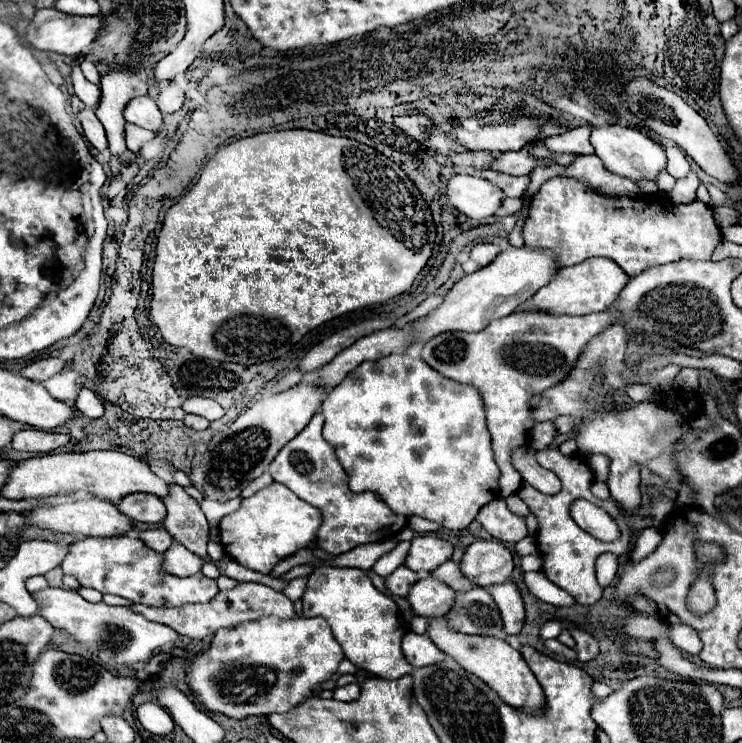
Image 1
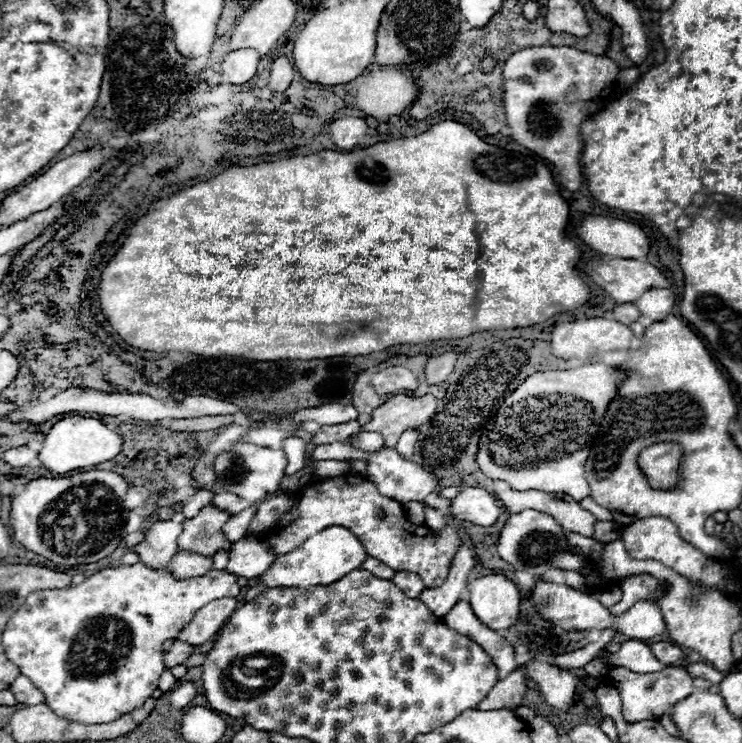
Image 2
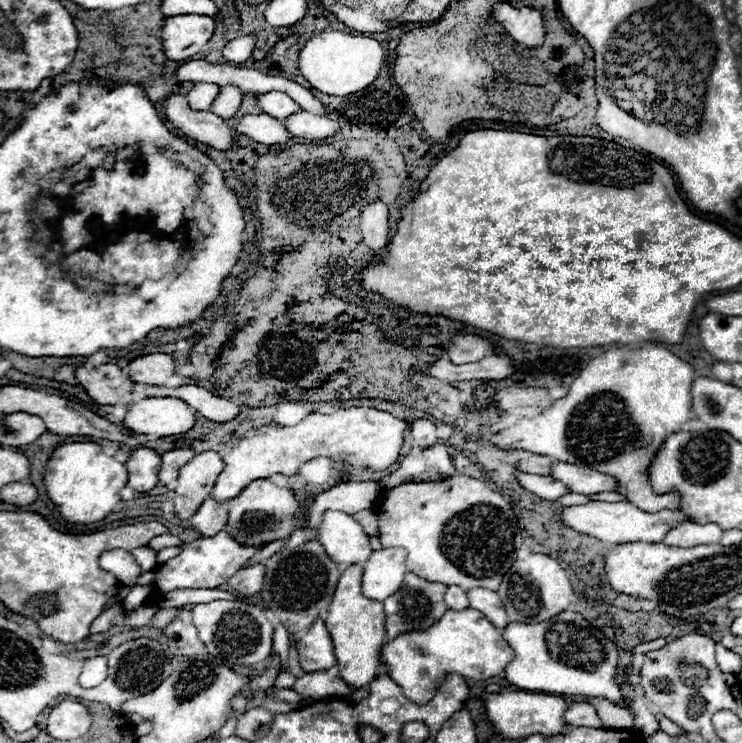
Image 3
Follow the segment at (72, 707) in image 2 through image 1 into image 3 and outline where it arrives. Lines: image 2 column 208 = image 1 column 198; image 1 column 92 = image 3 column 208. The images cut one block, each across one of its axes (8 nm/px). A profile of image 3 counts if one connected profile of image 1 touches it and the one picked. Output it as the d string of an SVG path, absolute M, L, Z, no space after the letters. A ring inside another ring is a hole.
M218 532L216 536L210 538L198 538L192 542L186 542L182 552L174 558L170 558L164 564L156 566L156 574L154 580L150 584L144 586L134 586L124 598L122 598L122 606L130 612L134 608L140 608L144 604L150 604L158 598L158 594L166 594L172 590L184 590L184 588L218 588L220 584L224 584L228 578L234 576L236 570L240 570L244 566L246 560L250 560L256 552L260 552L264 546L244 546L238 544L228 532Z

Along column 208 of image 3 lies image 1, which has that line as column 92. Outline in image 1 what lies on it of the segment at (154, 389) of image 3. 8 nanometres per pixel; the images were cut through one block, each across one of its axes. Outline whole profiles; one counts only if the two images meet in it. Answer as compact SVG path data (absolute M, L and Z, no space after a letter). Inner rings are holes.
M82 388L78 398L74 400L74 408L84 416L84 418L90 418L90 420L96 420L104 414L104 404L102 400L88 388Z

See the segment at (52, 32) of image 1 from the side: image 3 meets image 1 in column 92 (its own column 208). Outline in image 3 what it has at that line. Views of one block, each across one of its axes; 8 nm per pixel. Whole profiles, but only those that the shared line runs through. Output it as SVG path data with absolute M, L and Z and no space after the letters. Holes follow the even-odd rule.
M180 14L164 20L162 44L168 60L188 60L212 38L214 20L210 16Z

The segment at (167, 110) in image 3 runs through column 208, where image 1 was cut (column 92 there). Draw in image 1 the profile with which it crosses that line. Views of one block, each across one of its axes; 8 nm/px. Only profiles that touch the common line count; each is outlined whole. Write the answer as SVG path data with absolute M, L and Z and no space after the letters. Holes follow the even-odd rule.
M84 108L80 114L78 114L78 120L84 128L84 136L88 138L88 142L96 148L96 150L108 150L108 140L106 140L106 134L104 134L104 128L100 124L100 120L96 118L96 114L90 110L90 108Z

